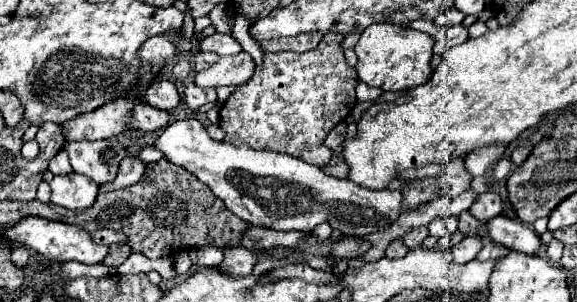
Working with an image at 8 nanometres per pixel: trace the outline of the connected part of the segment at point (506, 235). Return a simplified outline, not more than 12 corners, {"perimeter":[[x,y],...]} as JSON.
{"perimeter":[[489,219],[489,239],[539,255],[541,237],[521,221]]}

